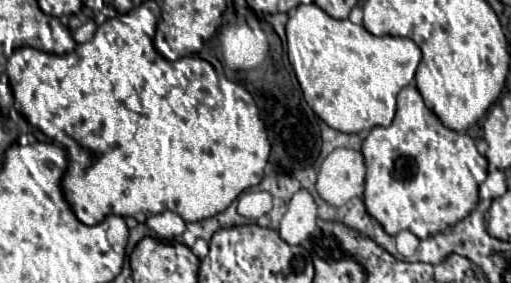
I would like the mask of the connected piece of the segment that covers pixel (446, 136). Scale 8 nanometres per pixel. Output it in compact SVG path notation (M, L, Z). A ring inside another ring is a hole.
M413 84L399 92L393 122L389 126L375 126L363 140L361 152L367 166L365 208L389 236L409 230L422 240L457 224L477 206L479 184L487 178L487 160L479 154L475 141L466 133L445 128L423 104ZM399 188L403 188L405 194L411 192L411 198L399 198Z

